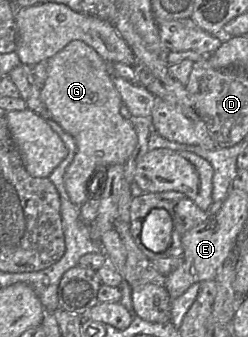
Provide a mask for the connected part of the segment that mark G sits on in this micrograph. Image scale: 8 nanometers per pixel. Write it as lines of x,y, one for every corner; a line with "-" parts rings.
74,40
47,62
41,100
51,118
75,139
77,150
66,169
64,183
70,201
81,207
90,193
95,193
95,184
99,189
102,178
98,176
107,174
107,167
127,162
137,145
137,134
132,123
120,114
123,102
107,73
106,61
92,47

